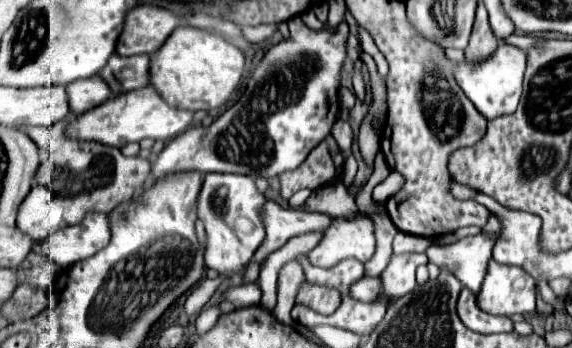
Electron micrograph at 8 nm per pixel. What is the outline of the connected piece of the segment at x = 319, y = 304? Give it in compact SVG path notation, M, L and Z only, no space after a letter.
M303 280L303 284L299 286L299 294L297 294L295 302L309 306L315 312L331 314L341 304L341 296L339 296L339 290L335 290L335 288L327 288L327 286L311 284L311 282Z

